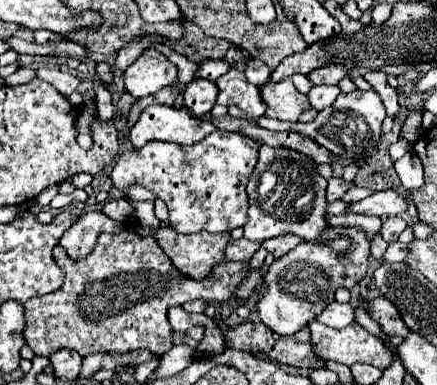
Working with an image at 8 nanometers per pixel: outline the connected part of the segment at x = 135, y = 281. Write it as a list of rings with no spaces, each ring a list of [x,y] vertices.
[[[133,231],[103,233],[95,249],[79,261],[73,261],[61,245],[53,249],[57,263],[65,271],[61,289],[29,299],[25,309],[23,337],[35,355],[49,357],[59,349],[75,349],[79,355],[89,353],[129,353],[135,349],[149,349],[163,355],[173,347],[173,329],[167,321],[167,307],[183,305],[191,299],[229,301],[247,277],[245,263],[223,263],[215,267],[213,275],[203,281],[191,281],[175,267],[163,249],[151,237],[139,237]]]

